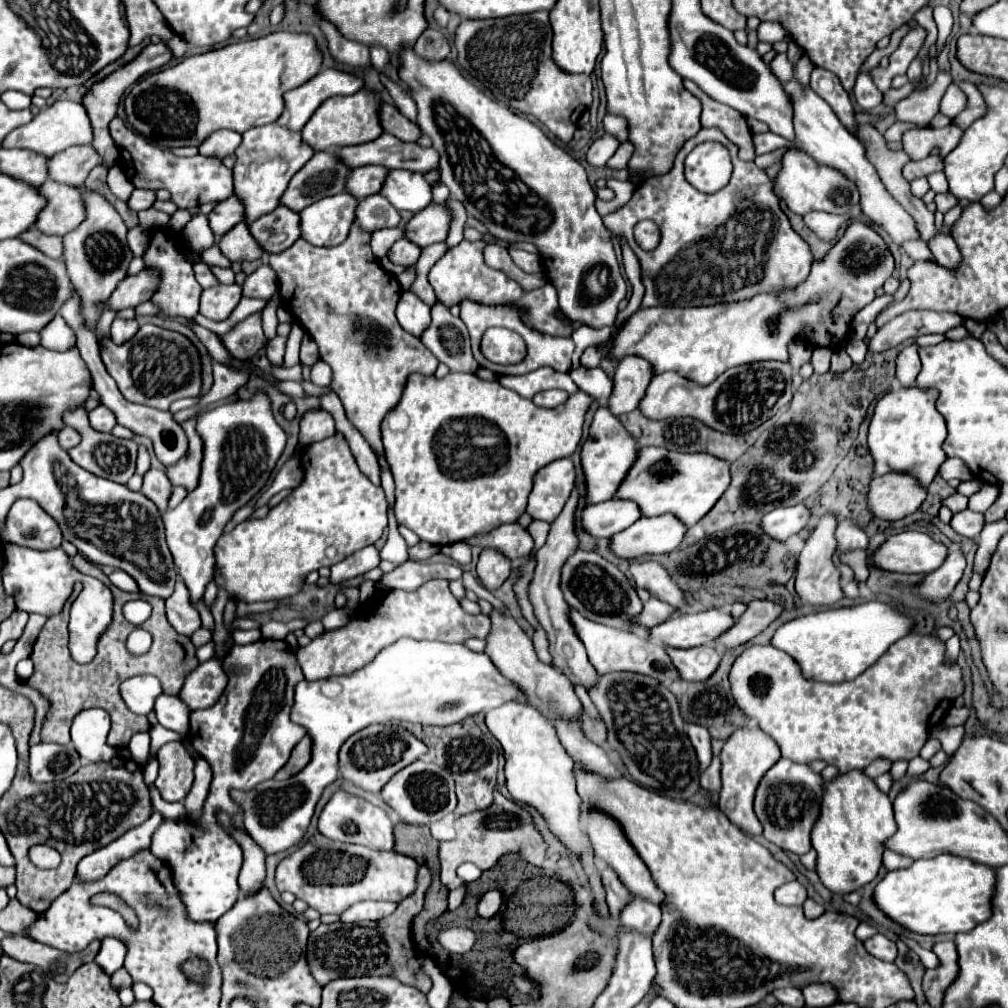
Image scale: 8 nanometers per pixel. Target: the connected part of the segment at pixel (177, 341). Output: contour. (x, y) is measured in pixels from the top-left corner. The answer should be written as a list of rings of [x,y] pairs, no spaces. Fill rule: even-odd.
[[[145,324],[145,328],[139,330],[133,340],[127,340],[121,346],[117,346],[111,336],[101,338],[99,346],[107,372],[129,402],[167,410],[171,402],[185,396],[199,396],[201,392],[199,354],[195,346],[179,332],[171,332],[155,324]]]

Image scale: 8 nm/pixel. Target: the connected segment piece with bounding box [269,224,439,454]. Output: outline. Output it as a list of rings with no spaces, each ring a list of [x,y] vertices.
[[[355,224],[349,238],[335,248],[315,248],[307,240],[299,238],[299,242],[295,242],[295,246],[287,248],[285,252],[271,254],[269,266],[277,272],[281,302],[287,306],[291,316],[315,338],[321,360],[333,368],[331,388],[341,398],[347,418],[367,438],[369,446],[383,454],[379,440],[379,422],[391,408],[395,408],[395,402],[399,402],[403,382],[411,372],[421,372],[427,376],[433,374],[439,362],[417,336],[405,332],[399,326],[395,318],[395,306],[401,296],[401,284],[397,276],[381,268],[379,260],[371,252],[369,242],[371,232]]]

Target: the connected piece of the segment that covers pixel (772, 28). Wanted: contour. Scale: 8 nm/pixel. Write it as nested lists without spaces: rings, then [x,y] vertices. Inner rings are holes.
[[[761,22],[759,26],[759,40],[761,42],[779,42],[779,40],[791,40],[791,34],[787,32],[787,28],[779,22]]]

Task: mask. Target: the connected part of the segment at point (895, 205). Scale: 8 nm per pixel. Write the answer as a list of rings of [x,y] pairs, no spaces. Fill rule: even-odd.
[[[791,78],[789,82],[783,82],[781,86],[787,92],[787,96],[791,98],[796,139],[790,143],[789,140],[783,140],[777,134],[753,134],[753,146],[755,146],[757,156],[767,154],[767,152],[777,150],[777,148],[799,146],[809,156],[813,156],[817,162],[829,164],[829,166],[841,170],[843,174],[847,174],[847,178],[855,180],[857,188],[861,192],[863,212],[873,222],[881,224],[897,244],[903,244],[905,240],[911,240],[911,238],[919,238],[919,234],[915,234],[915,220],[905,212],[905,208],[899,202],[895,202],[891,198],[891,194],[887,194],[879,174],[875,172],[875,166],[865,156],[863,144],[853,134],[849,134],[849,130],[845,126],[841,126],[839,118],[835,118],[835,112],[827,106],[827,102],[823,102],[823,98],[819,98],[809,86],[803,86],[803,84],[799,86],[799,82],[795,78]]]

